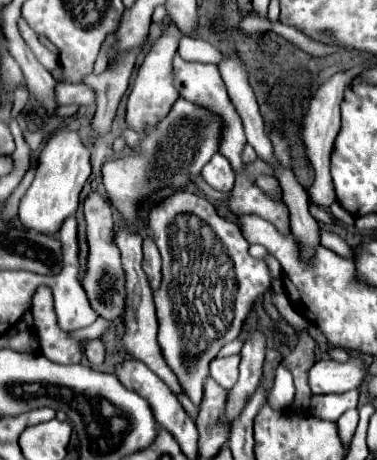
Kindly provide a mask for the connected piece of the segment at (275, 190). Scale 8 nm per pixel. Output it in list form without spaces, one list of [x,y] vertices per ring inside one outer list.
[[[270,175],[256,177],[256,185],[258,185],[266,195],[270,195],[272,199],[282,201],[282,189],[280,189],[280,187],[278,187],[278,183],[274,181],[274,177],[270,177]]]

